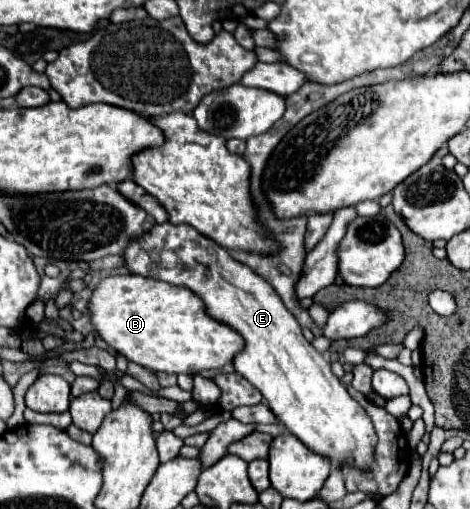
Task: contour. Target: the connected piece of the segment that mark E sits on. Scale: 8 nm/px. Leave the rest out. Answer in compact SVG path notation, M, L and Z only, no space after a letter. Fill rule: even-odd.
M170 222L156 224L150 232L144 232L142 236L130 240L126 252L122 252L122 258L124 258L124 266L134 274L192 290L198 298L202 298L208 316L212 316L214 320L226 326L232 326L244 338L242 352L238 352L232 360L236 372L262 392L266 404L270 406L278 422L282 422L310 450L328 456L332 462L340 466L346 466L348 458L354 458L358 466L366 466L366 468L370 466L370 462L374 462L376 432L364 408L346 392L346 388L334 376L330 362L304 338L300 324L282 304L274 288L266 280L262 280L262 276L258 276L252 268L246 268L246 264L242 266L240 262L236 262L220 244L214 244L214 240L202 236L200 232L194 232L194 228L186 224L180 226L174 226ZM164 250L174 252L178 260L162 260Z

